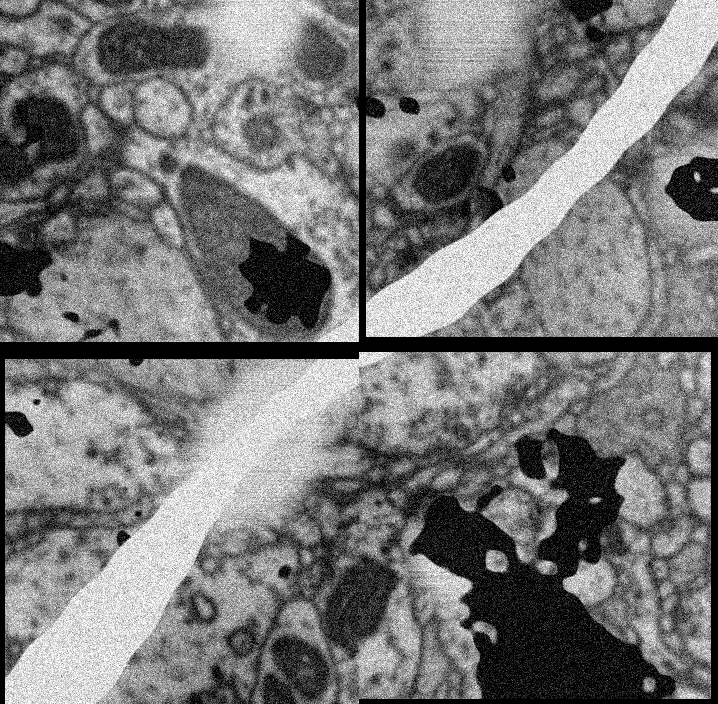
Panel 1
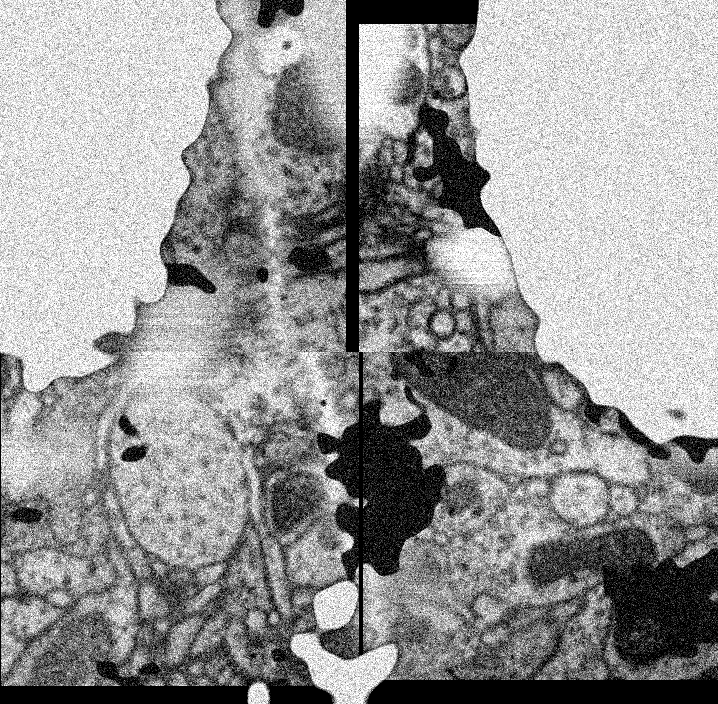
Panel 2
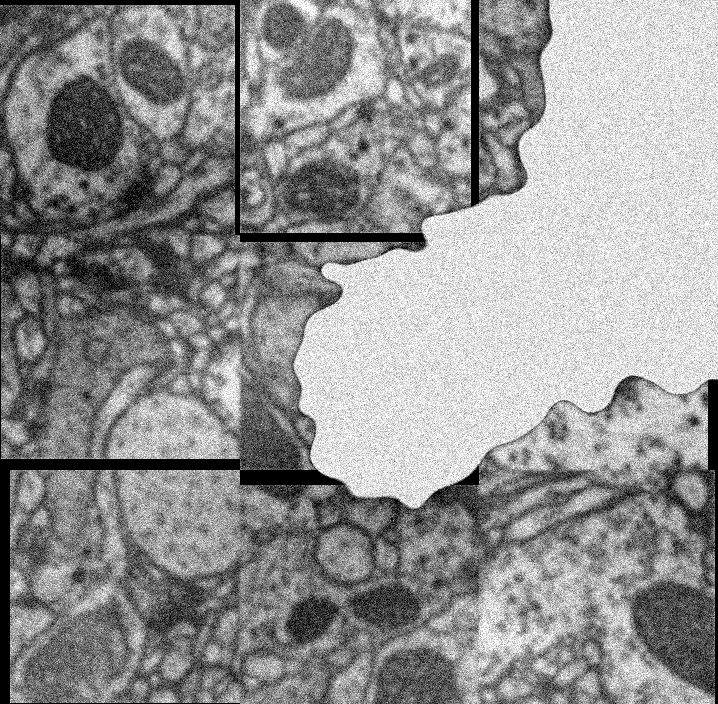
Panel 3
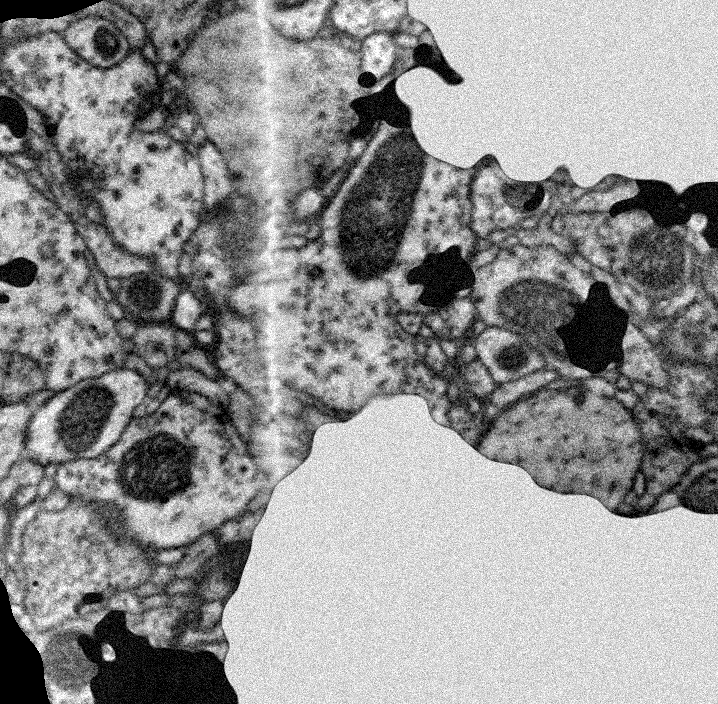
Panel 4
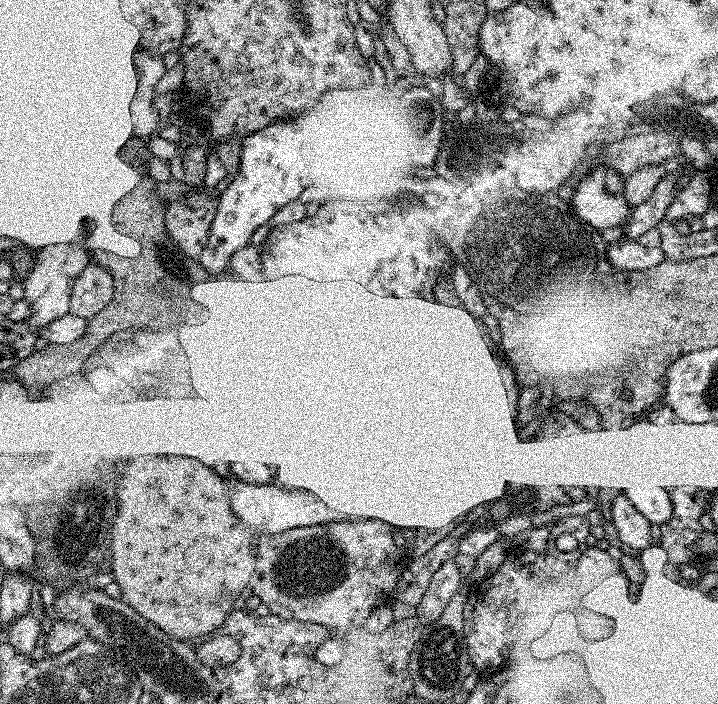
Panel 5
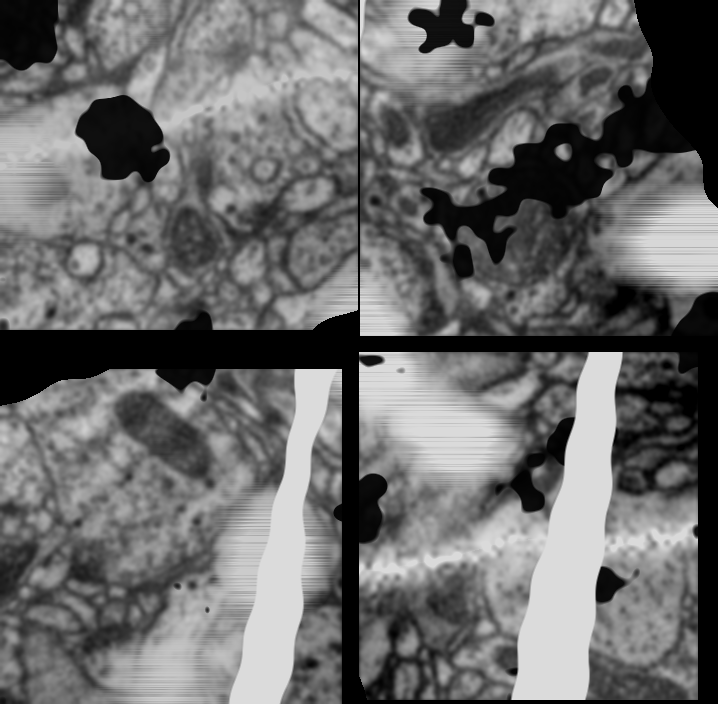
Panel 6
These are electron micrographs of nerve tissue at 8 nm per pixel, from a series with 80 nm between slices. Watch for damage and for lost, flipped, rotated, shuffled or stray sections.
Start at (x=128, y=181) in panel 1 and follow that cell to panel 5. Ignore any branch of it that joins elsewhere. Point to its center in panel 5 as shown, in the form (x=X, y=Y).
(x=651, y=502)

